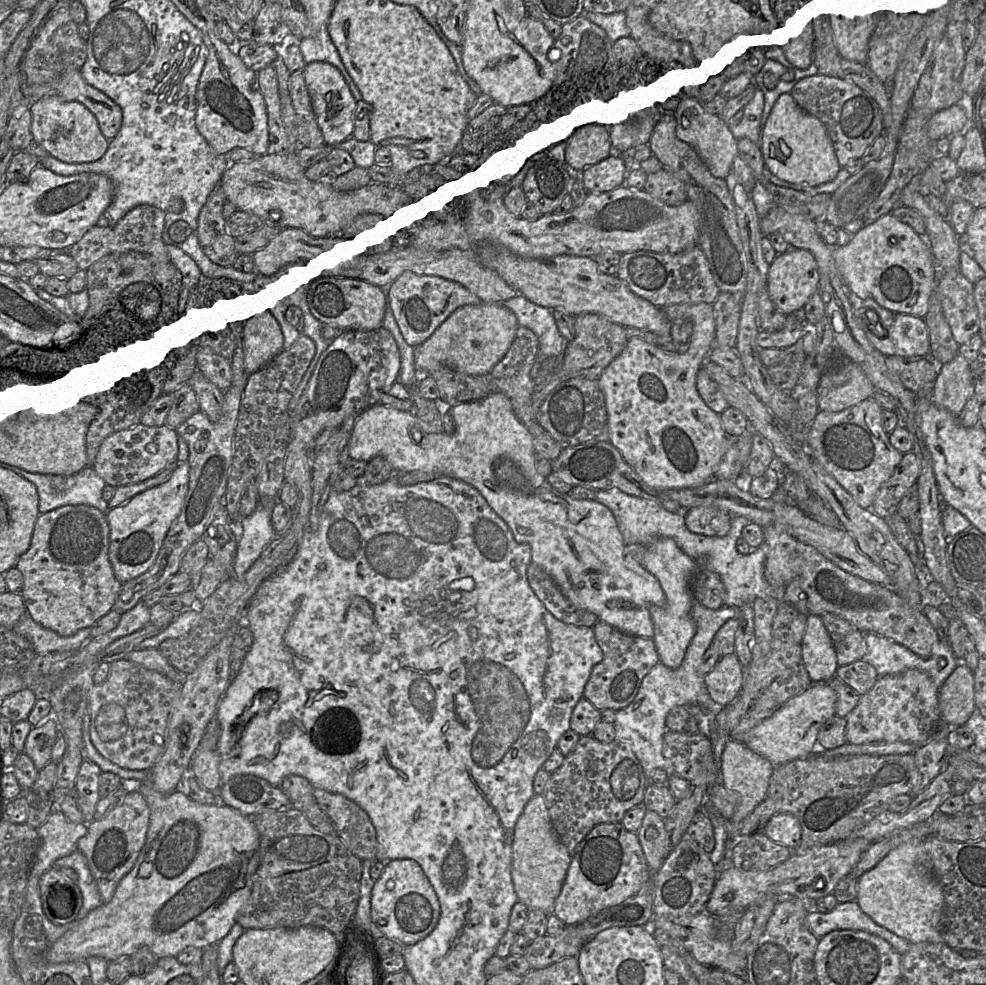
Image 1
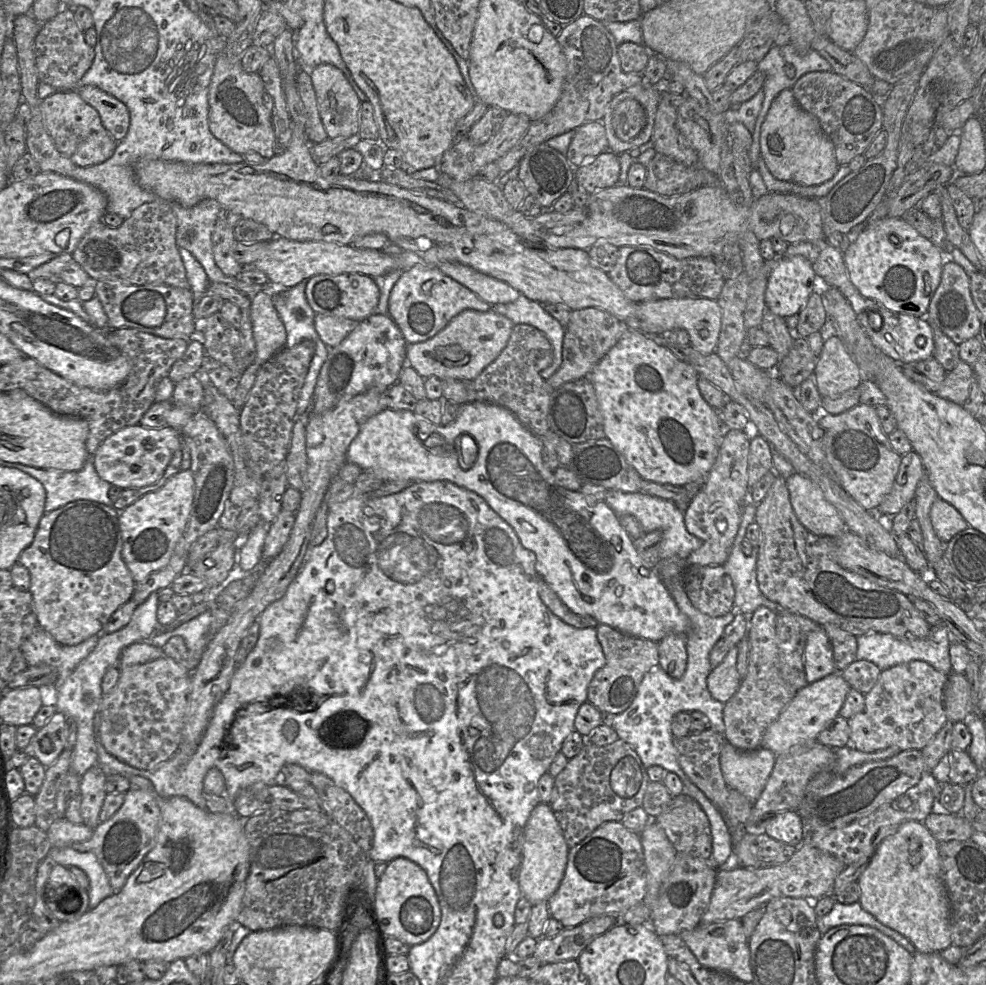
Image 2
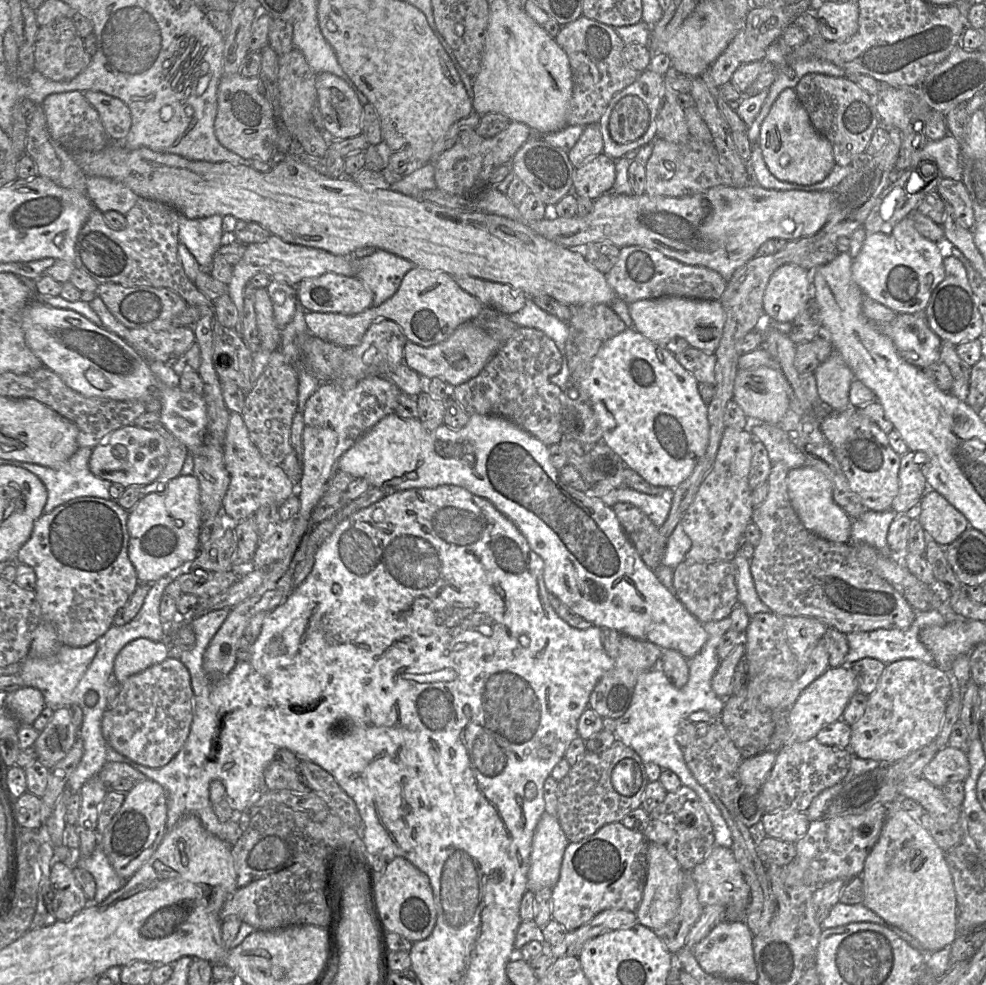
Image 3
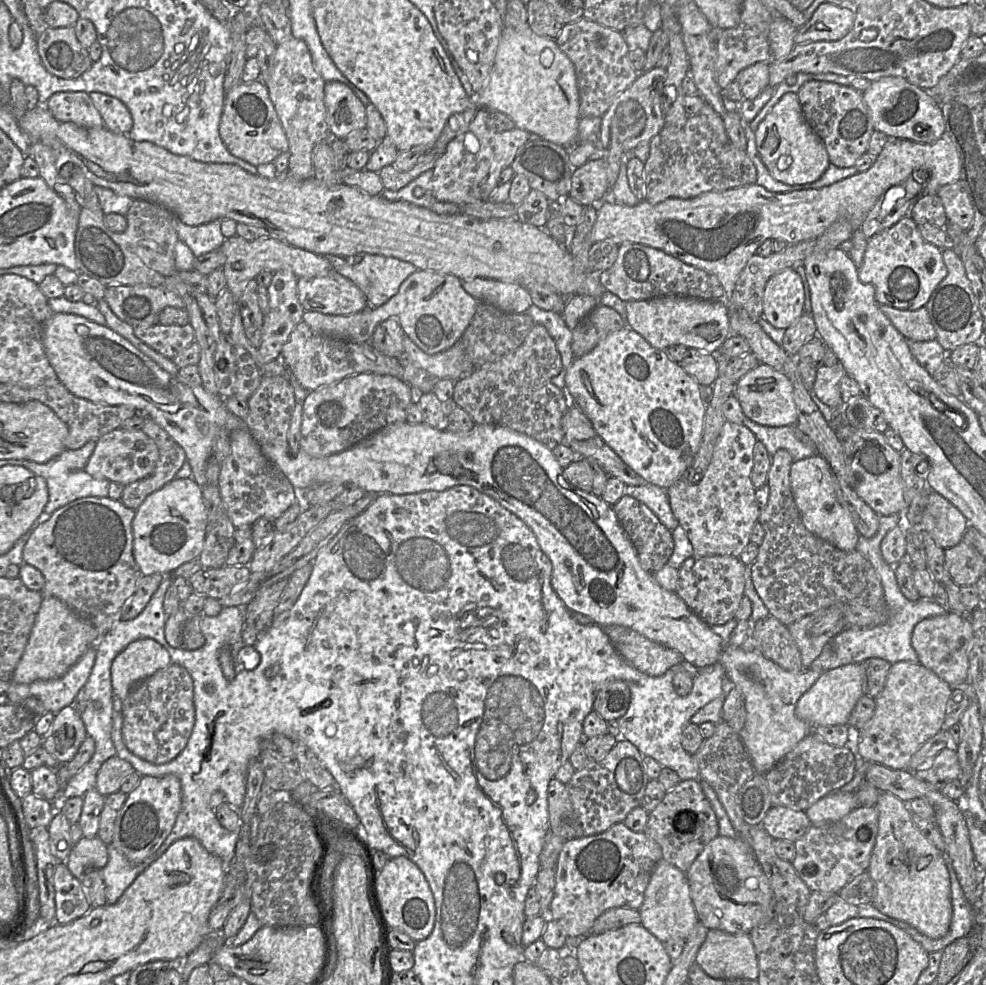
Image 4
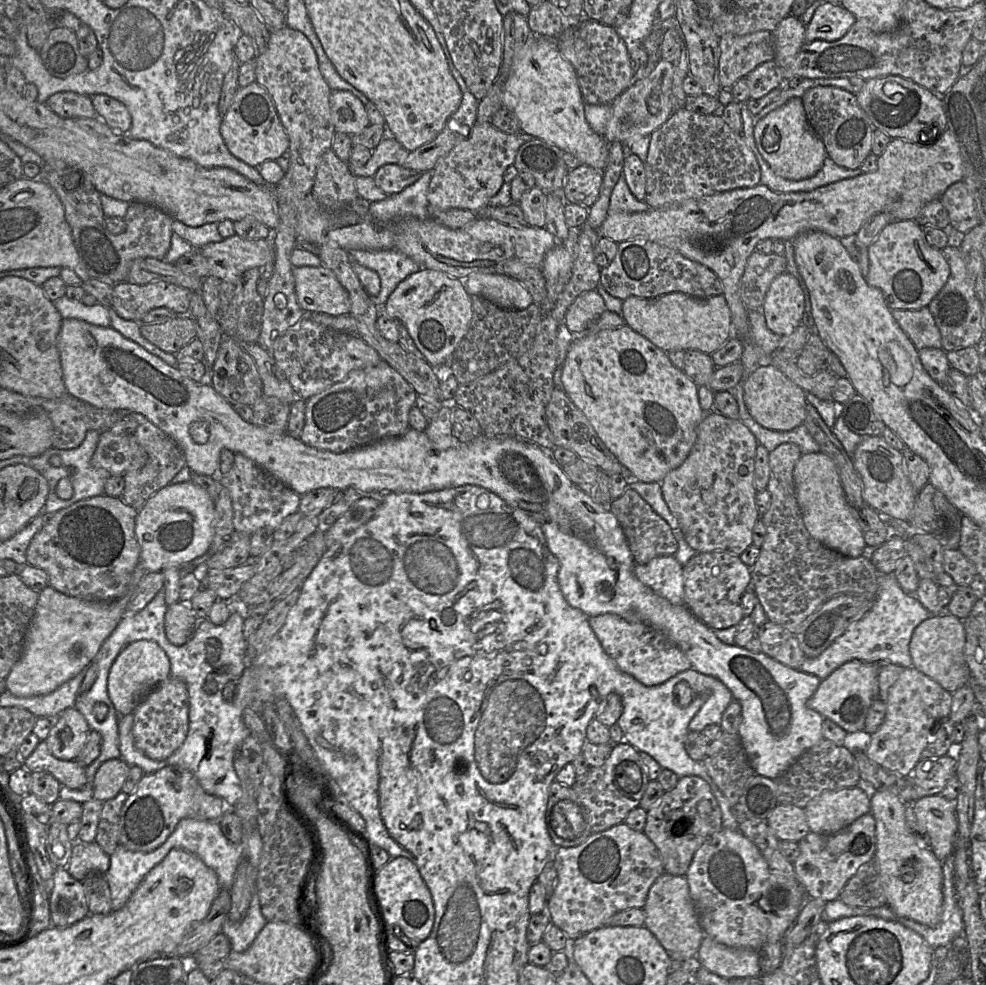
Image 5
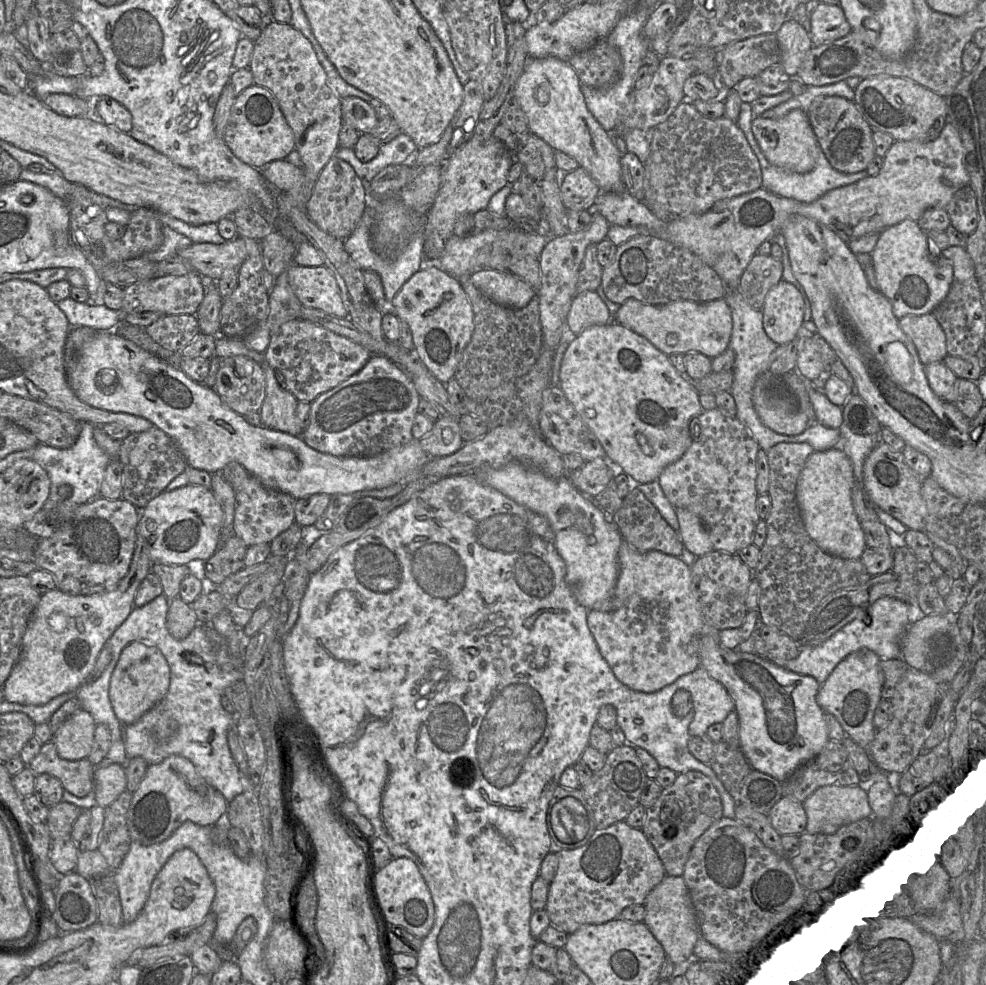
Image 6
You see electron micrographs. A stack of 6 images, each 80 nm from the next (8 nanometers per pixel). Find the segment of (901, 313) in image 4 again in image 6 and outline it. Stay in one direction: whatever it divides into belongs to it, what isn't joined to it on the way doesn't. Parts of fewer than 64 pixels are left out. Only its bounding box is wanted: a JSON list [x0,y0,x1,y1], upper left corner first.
[899,313,947,363]

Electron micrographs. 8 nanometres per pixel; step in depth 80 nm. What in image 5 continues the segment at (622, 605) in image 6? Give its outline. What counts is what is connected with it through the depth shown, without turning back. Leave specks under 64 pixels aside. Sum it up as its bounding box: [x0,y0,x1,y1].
[588,556,692,686]

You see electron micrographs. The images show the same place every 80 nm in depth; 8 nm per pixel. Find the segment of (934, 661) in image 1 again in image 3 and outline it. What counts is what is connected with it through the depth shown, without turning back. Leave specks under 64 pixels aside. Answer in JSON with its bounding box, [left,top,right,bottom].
[844,609,946,665]

